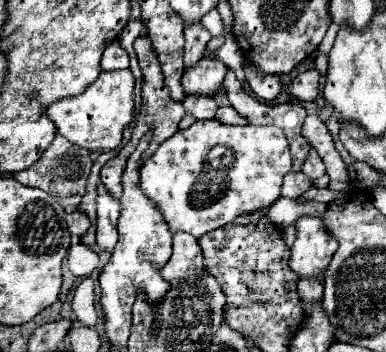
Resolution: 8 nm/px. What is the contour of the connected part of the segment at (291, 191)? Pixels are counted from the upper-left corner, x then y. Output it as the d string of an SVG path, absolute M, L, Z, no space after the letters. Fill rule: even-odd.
M290 170L290 172L284 176L284 182L282 182L282 196L300 198L310 186L312 186L312 180L310 180L310 178L306 178L302 172Z

